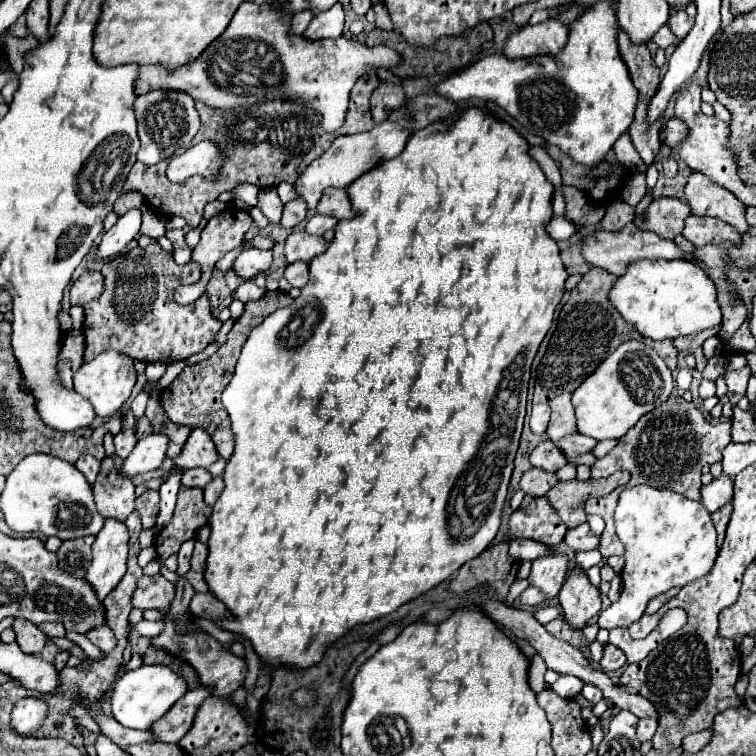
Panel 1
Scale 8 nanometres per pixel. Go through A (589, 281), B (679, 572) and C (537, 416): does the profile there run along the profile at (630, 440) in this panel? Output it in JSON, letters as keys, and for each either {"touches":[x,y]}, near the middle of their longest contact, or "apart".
{"A":"apart","B":{"touches":[671,490]},"C":"apart"}

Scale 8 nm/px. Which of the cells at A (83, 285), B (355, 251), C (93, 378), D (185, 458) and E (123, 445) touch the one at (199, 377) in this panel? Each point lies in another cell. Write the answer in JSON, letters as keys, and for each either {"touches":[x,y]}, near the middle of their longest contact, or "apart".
{"A":"apart","B":{"touches":[234,372]},"C":"apart","D":{"touches":[210,437]},"E":"apart"}

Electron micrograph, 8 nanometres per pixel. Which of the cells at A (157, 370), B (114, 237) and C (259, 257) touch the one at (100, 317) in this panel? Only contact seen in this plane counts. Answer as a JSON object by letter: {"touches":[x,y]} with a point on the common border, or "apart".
{"A":{"touches":[157,361]},"B":{"touches":[113,257]},"C":"apart"}

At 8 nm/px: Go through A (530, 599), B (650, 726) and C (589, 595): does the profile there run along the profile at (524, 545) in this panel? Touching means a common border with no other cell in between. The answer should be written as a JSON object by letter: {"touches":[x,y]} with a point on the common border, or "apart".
{"A":"apart","B":"apart","C":"apart"}

